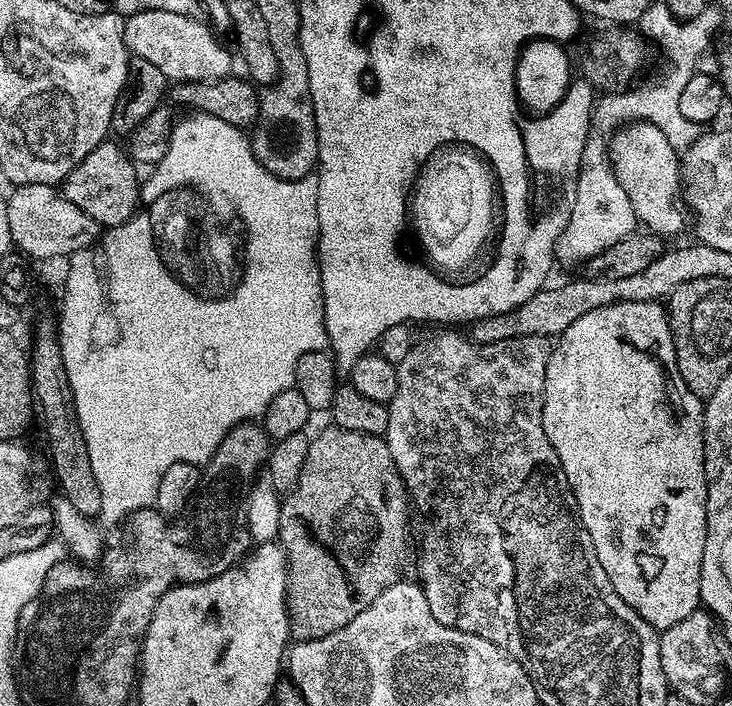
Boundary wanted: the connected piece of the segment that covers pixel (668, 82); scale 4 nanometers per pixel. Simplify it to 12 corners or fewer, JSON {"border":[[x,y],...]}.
{"border":[[680,72],[595,101],[559,263],[583,265],[637,231],[606,141],[658,126],[677,150],[702,135],[680,120]]}

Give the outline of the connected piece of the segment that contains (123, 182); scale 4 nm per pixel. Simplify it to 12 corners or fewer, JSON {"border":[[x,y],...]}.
{"border":[[100,144],[63,180],[96,224],[131,221],[142,180],[121,145]]}

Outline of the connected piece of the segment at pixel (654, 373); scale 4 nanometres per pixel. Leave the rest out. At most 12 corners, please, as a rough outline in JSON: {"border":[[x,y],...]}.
{"border":[[668,309],[548,353],[543,432],[618,598],[701,607],[705,401]]}

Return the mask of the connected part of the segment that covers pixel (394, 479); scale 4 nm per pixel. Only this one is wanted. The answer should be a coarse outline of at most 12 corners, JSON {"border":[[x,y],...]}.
{"border":[[383,436],[311,437],[281,503],[293,641],[401,579]]}

